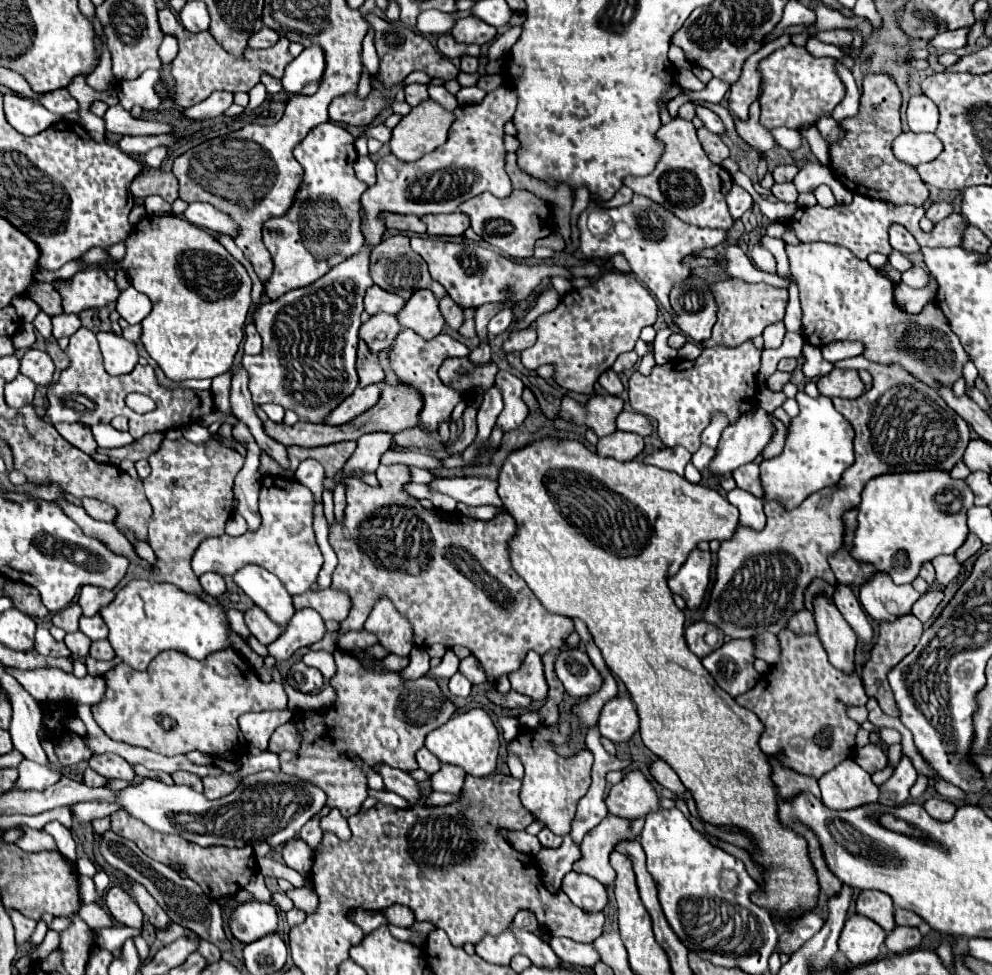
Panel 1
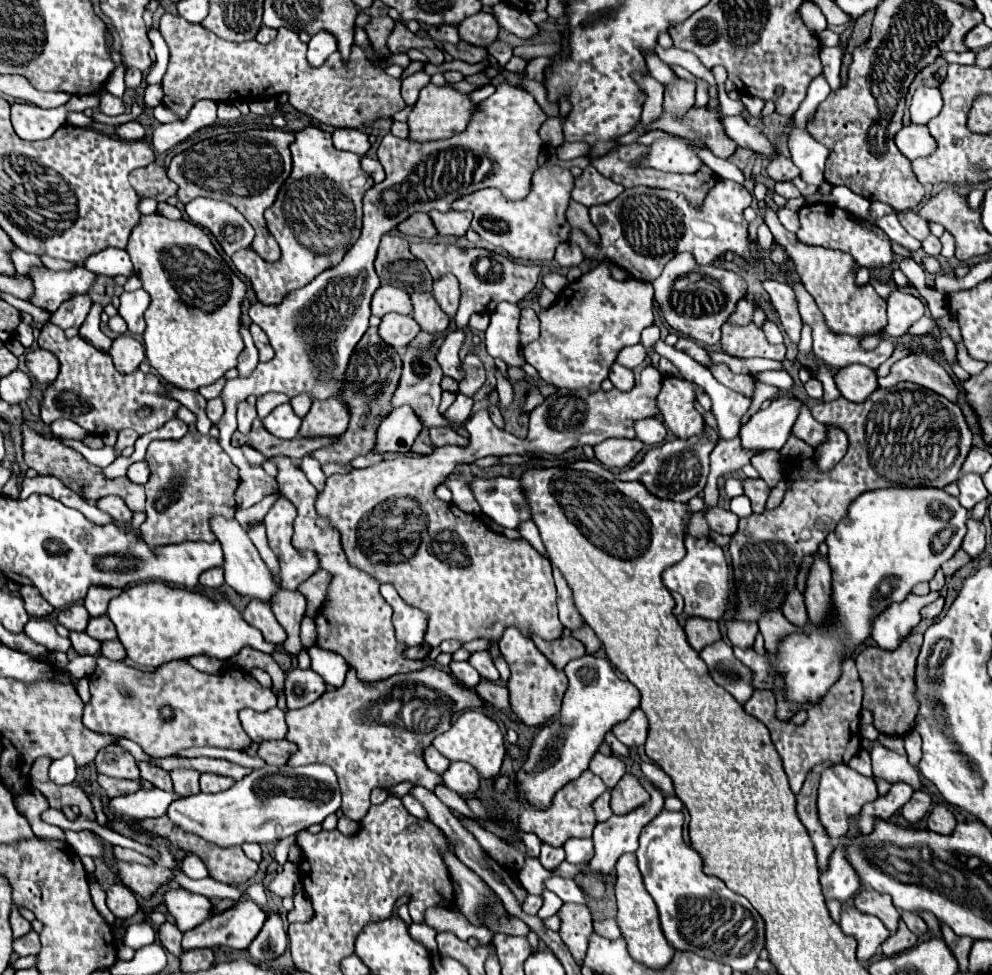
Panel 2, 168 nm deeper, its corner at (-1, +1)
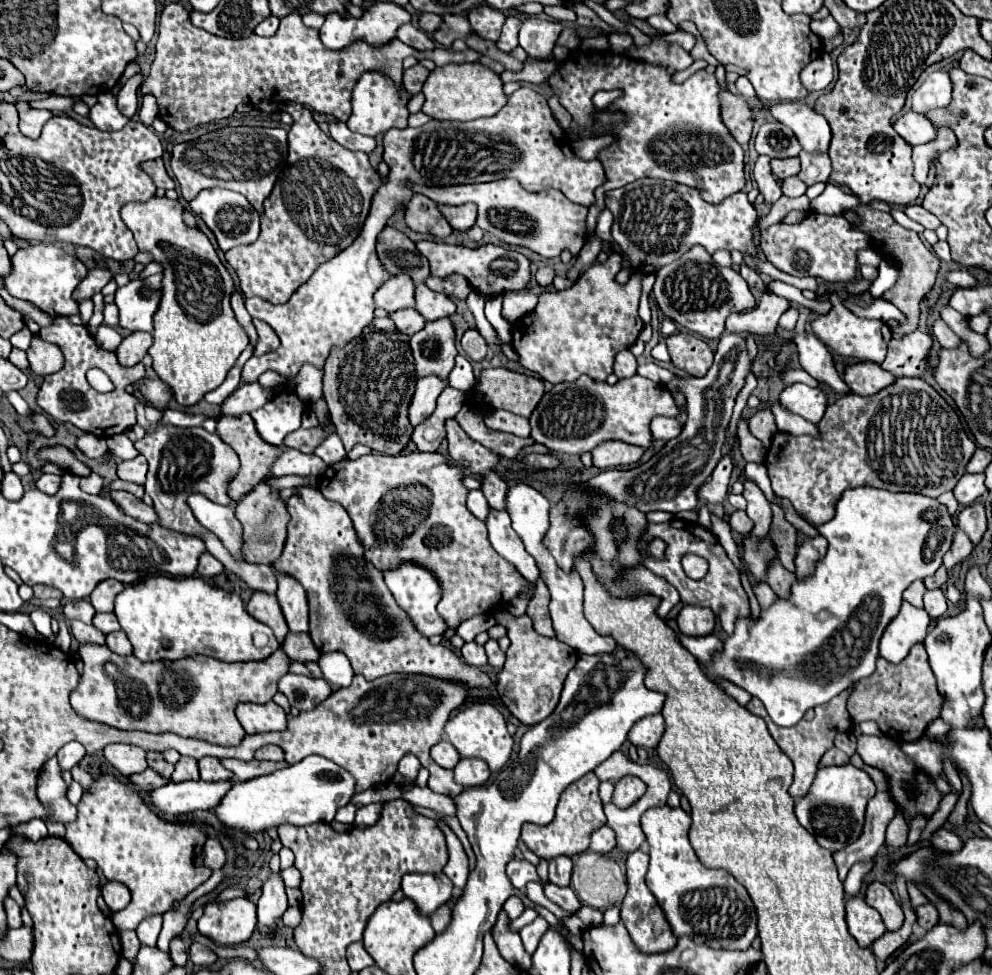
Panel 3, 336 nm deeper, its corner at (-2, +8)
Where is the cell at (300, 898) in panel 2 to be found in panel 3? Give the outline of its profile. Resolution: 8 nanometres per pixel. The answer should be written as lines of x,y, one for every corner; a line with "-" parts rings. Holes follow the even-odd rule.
289,907
285,913
283,913
283,923
287,925
287,927
295,927
295,925
299,925
299,921
301,921
301,917
303,917
303,911
301,911
301,907

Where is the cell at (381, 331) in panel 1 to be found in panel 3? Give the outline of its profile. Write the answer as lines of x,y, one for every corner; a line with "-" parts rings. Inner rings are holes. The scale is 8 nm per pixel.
399,309
395,313
389,315
391,321
395,323
395,327
401,331
401,333
407,333
409,337
415,335
417,331
421,331
425,327
425,319
421,317
421,313
417,313
417,309

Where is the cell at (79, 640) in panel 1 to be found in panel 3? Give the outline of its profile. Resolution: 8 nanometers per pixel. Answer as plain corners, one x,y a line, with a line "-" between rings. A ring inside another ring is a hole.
73,621
71,623
71,635
79,641
79,643
97,643
97,645
105,645
105,635
95,629
93,625
85,625
81,621

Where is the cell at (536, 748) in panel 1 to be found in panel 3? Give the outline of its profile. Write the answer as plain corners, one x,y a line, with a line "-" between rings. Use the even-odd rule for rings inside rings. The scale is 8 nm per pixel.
587,773
583,781
575,781
567,793
559,799
555,819
547,825
535,825
535,823
525,823
521,829
521,839
527,843
527,847
537,855
537,857
557,857
557,855
575,855
587,851
587,841
591,831
599,829
605,825
605,813
603,813
603,803
599,799
599,779
595,773

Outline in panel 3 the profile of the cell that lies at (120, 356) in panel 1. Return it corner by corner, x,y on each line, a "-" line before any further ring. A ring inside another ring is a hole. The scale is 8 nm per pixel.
135,331
135,333
127,335
127,337
121,341
121,345
117,347
117,351
115,351
119,363
125,365
125,367
137,365
137,363
145,357
145,353
147,353
147,349
151,347
151,343
153,343
151,333

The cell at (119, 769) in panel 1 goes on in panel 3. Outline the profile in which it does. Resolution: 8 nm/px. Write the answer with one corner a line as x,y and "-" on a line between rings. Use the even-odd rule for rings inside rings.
111,743
103,749
103,753
105,753
105,759
125,777
147,769
145,751
141,747
127,745
127,743

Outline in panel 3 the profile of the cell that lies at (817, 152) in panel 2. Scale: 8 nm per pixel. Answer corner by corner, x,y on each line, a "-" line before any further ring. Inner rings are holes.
803,101
777,103
771,107
775,107
771,115
795,133
803,151
827,153
829,141
831,141
831,129
823,115
815,113
809,105
803,105

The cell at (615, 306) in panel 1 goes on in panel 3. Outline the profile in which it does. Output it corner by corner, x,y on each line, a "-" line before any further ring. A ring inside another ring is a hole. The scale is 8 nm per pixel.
611,253
605,263
583,271
569,289
541,293
535,311
511,329
511,345
521,357
519,363
553,385
575,381
579,375
605,381
613,373
615,353
629,349
643,329
637,315
643,275
635,273
621,285
615,281
621,268
622,257

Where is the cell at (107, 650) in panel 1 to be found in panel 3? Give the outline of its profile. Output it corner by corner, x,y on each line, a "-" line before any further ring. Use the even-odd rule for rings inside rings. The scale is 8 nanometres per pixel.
123,631
109,633
107,635
107,647
117,655
131,655
133,653
133,647
131,647
131,643

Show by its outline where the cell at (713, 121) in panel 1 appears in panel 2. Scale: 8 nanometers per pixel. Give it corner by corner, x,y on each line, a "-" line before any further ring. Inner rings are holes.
732,116
732,118
722,118
722,124
724,124
724,130
726,134
742,148
748,148
756,154
762,154
762,156
776,156
778,154
778,146
772,144
768,140
768,136
756,128
756,126
750,126
742,116

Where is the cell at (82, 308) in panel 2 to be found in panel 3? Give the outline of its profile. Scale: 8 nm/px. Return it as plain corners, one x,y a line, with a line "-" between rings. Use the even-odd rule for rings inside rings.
91,269
89,275
77,285
73,291
73,299
79,303
83,299
91,299
95,293
99,293
107,283
111,281
111,273
107,269

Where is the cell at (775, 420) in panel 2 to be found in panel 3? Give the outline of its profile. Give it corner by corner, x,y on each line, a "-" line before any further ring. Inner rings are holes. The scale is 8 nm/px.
793,383
781,391
779,405
811,423
819,423
827,407
827,395
819,387

